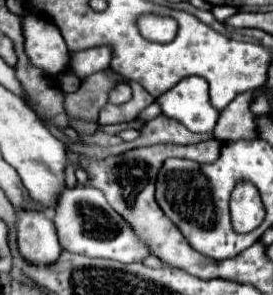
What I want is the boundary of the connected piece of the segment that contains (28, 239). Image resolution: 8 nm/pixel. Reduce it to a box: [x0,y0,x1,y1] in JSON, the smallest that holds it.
[16,209,62,265]

